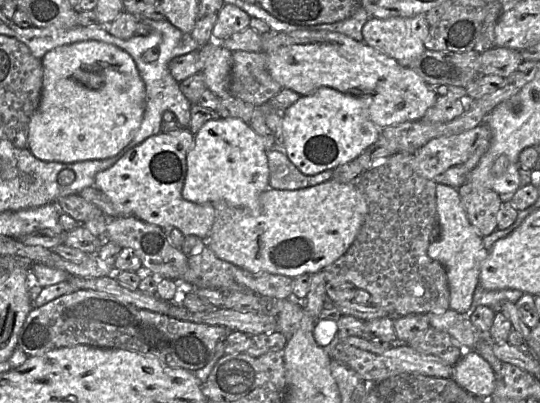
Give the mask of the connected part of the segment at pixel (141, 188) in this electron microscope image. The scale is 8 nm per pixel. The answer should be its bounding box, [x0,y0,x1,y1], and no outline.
[94,128,215,241]

